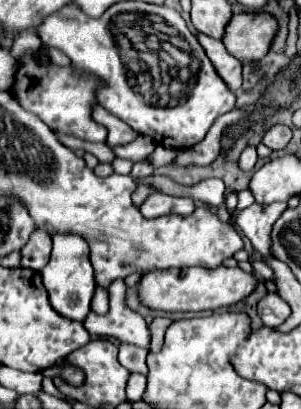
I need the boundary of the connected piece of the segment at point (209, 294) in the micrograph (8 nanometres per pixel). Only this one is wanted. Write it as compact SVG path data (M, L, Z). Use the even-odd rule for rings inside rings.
M239 266L235 268L181 268L181 270L157 270L149 272L139 282L139 298L151 310L163 312L203 312L217 310L223 306L233 306L243 298L251 296L259 284L259 278L251 272L243 272Z

